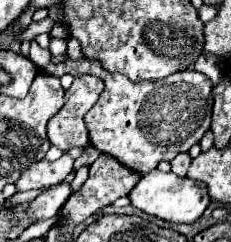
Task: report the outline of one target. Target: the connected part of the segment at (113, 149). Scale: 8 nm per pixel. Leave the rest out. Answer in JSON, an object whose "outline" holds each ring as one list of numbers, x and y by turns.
{"outline":[[31,41,29,59,46,73,57,77,65,74,73,77,97,75,99,79,103,79,105,89,93,109,89,109,85,115,89,141,95,149,115,157,121,165,139,175,149,173,161,161,173,161,179,153,187,153,209,131,213,83,209,77,195,69,173,73,163,81,131,83,123,75,109,73,99,61,68,59,61,64,54,64,51,62,49,49,41,49,35,41]]}

